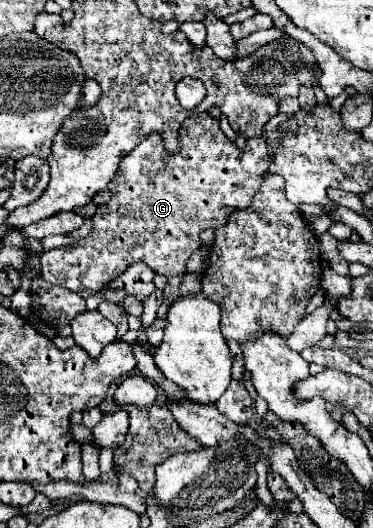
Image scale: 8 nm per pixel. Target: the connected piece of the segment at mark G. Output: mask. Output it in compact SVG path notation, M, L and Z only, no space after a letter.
M209 112L194 114L186 118L179 130L179 154L169 154L162 144L159 134L149 134L141 144L135 146L131 154L123 158L123 182L113 180L111 200L99 206L99 212L93 216L93 230L85 240L79 240L73 248L55 248L41 254L41 276L43 280L65 286L79 296L89 298L91 294L101 292L111 280L127 270L137 260L147 262L157 274L177 276L185 272L185 262L201 246L199 232L207 228L219 228L227 224L229 216L237 210L245 210L259 184L263 174L269 172L267 146L261 136L249 138L245 148L237 148L219 128L219 120Z

